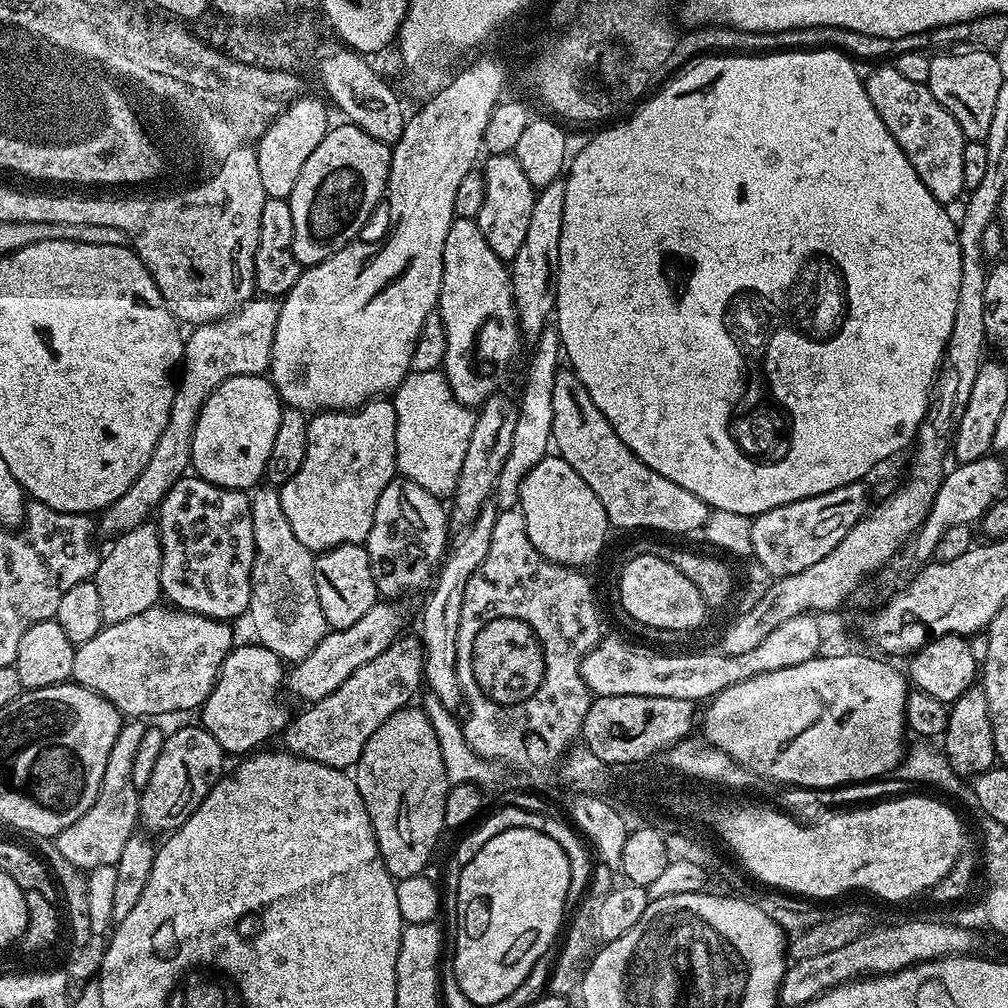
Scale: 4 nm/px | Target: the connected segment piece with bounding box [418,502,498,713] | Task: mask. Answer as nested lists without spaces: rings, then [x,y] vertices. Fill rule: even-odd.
[[[495,503],[484,504],[480,513],[472,519],[472,523],[459,533],[460,537],[451,541],[435,573],[434,583],[427,593],[429,596],[424,600],[424,609],[420,612],[418,635],[424,645],[423,683],[427,691],[434,693],[450,713],[455,713],[457,708],[461,707],[464,698],[456,669],[456,639],[458,618],[462,618],[462,594],[466,594],[466,582],[470,582],[470,574],[478,570],[478,566],[486,559],[490,550],[490,537],[494,530],[497,511]]]

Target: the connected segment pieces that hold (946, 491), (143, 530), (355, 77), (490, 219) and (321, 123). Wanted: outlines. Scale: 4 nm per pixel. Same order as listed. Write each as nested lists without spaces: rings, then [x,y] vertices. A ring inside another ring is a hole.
[[[989,454],[978,458],[974,462],[957,463],[956,469],[949,471],[940,483],[938,494],[930,506],[930,514],[922,522],[915,536],[910,541],[912,556],[919,562],[928,562],[936,555],[938,538],[950,530],[950,526],[959,524],[975,525],[984,513],[1001,499],[1000,491],[1004,488],[1004,464],[995,455]]]
[[[152,522],[142,523],[134,530],[120,533],[113,544],[116,545],[109,552],[105,551],[101,555],[94,577],[105,625],[126,622],[126,618],[157,607],[162,600],[162,546],[159,527]]]
[[[348,48],[336,50],[329,54],[325,53],[316,65],[317,73],[320,72],[320,80],[325,92],[330,96],[329,101],[345,115],[343,116],[349,123],[358,125],[362,130],[366,130],[374,136],[379,136],[384,143],[390,144],[395,141],[395,137],[402,134],[406,123],[406,111],[400,102],[399,96],[393,88],[365,61],[367,60],[361,53]]]
[[[489,155],[483,161],[484,201],[482,210],[476,215],[476,225],[482,230],[482,238],[486,238],[486,246],[498,254],[498,258],[511,262],[526,239],[526,229],[530,223],[530,213],[534,210],[537,189],[533,188],[530,178],[526,178],[522,166],[518,166],[515,155]]]
[[[308,94],[301,95],[278,114],[265,133],[258,137],[255,145],[258,175],[262,177],[265,197],[287,200],[294,190],[294,182],[298,182],[298,174],[302,174],[302,166],[306,166],[306,158],[310,158],[310,154],[318,150],[318,142],[326,138],[330,127],[329,105],[324,100],[323,102]]]

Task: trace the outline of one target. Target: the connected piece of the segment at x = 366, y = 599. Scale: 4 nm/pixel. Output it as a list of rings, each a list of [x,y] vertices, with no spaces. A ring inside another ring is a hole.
[[[340,544],[337,548],[319,553],[314,559],[314,586],[318,586],[318,602],[322,606],[322,614],[326,614],[329,629],[354,626],[354,622],[358,622],[358,618],[362,618],[362,614],[378,602],[374,574],[364,544]]]

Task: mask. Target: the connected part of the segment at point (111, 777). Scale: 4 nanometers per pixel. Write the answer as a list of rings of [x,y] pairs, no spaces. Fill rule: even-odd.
[[[132,718],[121,723],[118,738],[115,739],[110,758],[107,759],[106,774],[103,776],[98,798],[82,818],[55,837],[56,851],[83,872],[92,871],[98,866],[116,864],[128,838],[137,829],[140,815],[140,790],[134,786],[131,769],[134,767],[135,751],[142,742],[145,727],[145,721],[140,718]]]

